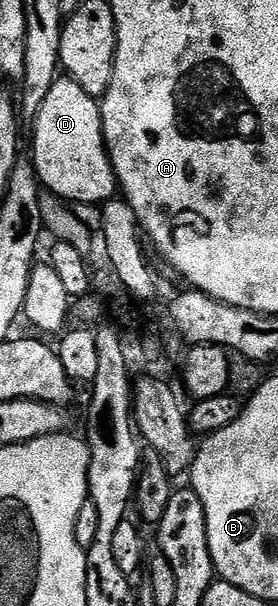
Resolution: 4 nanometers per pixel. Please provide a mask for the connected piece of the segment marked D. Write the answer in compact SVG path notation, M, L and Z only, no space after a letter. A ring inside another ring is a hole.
M67 76L57 80L46 94L41 110L32 121L32 165L41 185L67 203L99 205L118 192L116 176L104 142L99 101Z

